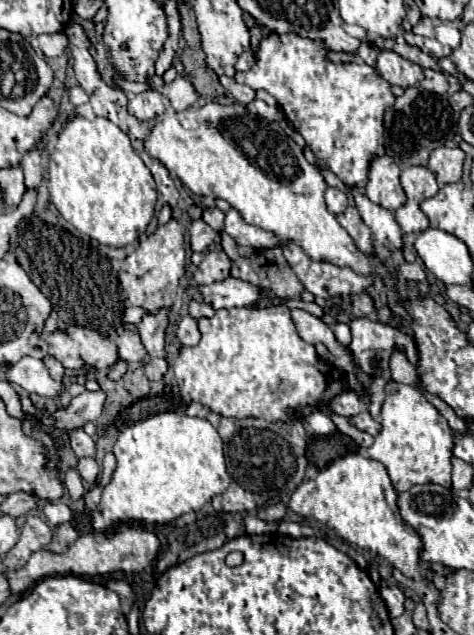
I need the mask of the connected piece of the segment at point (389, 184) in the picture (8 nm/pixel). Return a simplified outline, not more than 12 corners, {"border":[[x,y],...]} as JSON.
{"border":[[370,161],[366,197],[390,211],[404,205],[400,165]]}

